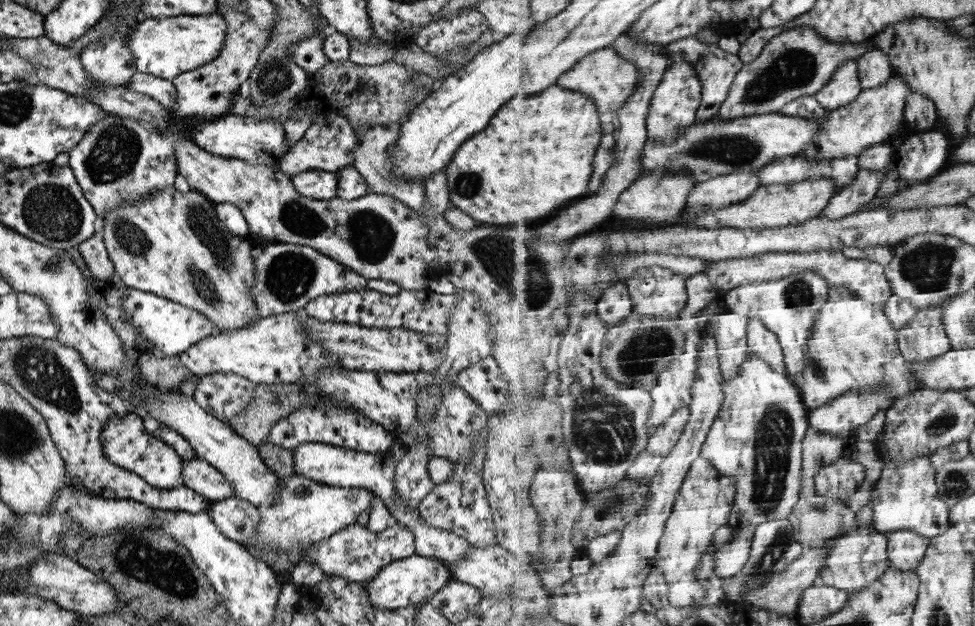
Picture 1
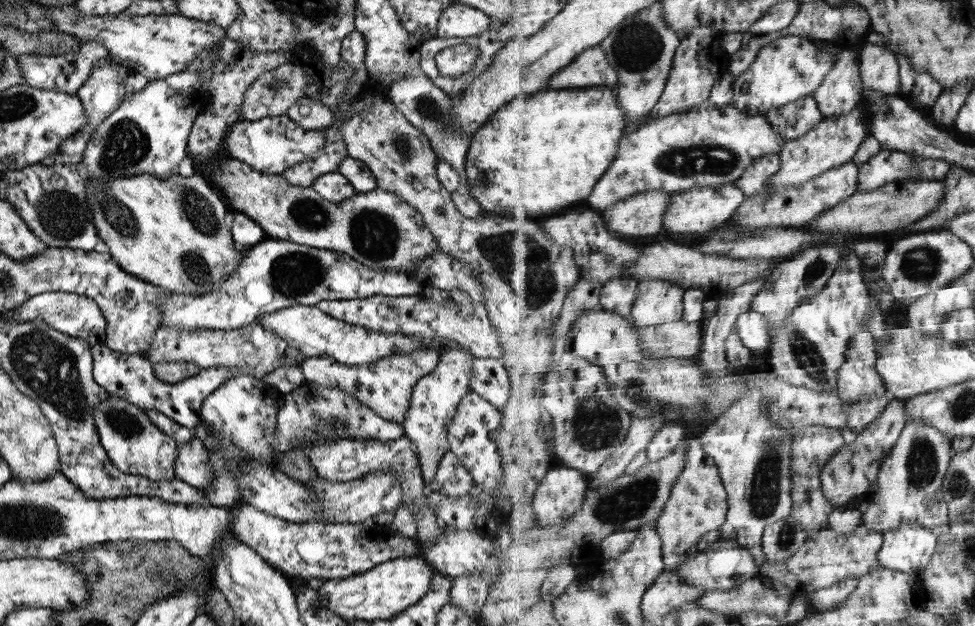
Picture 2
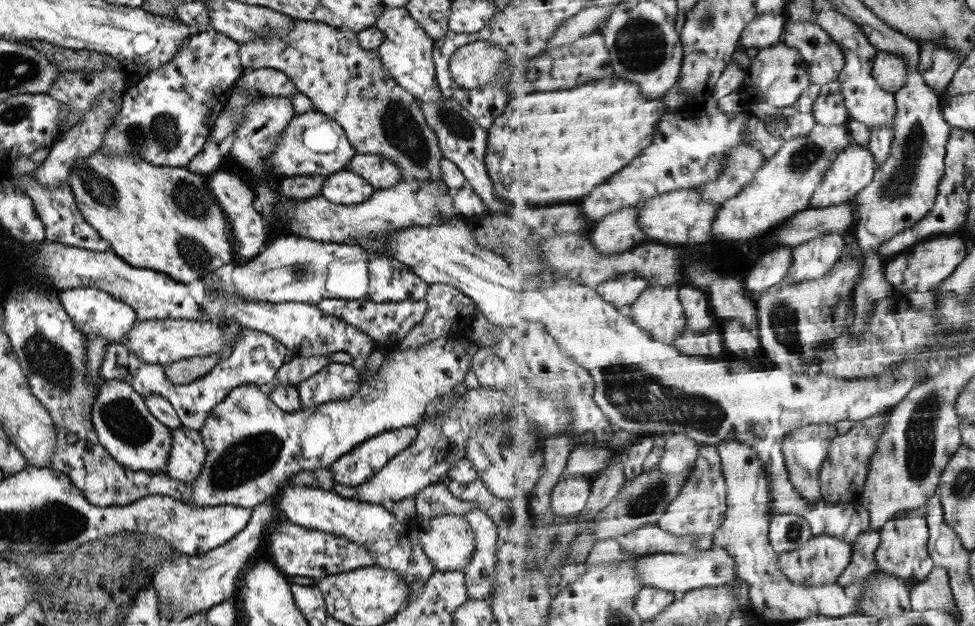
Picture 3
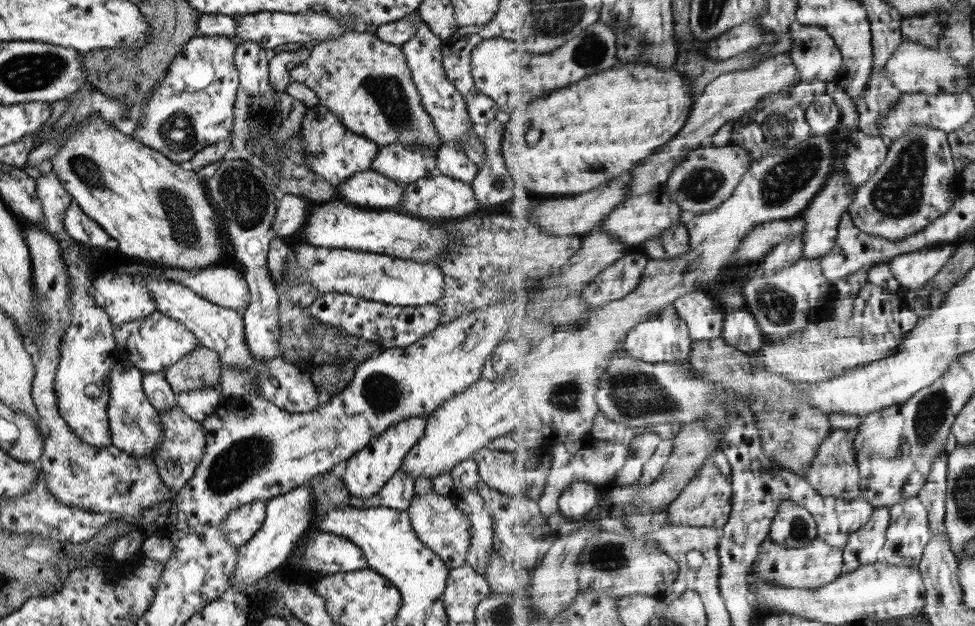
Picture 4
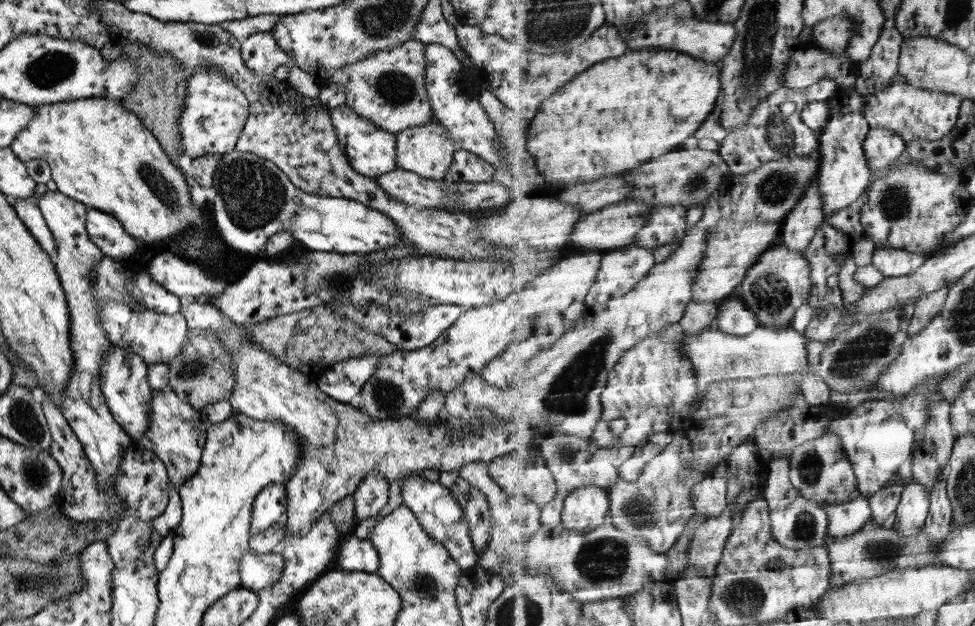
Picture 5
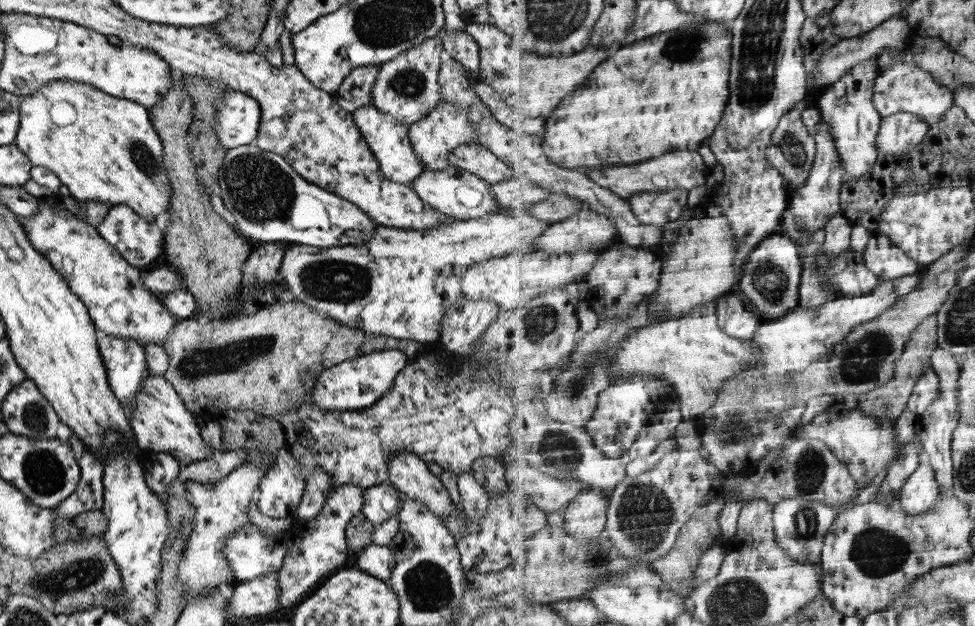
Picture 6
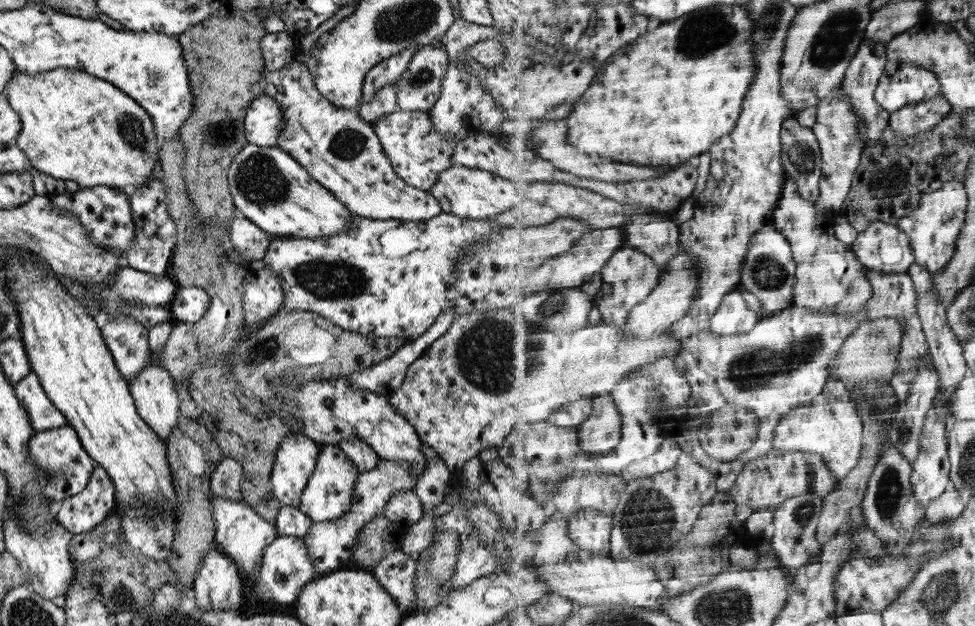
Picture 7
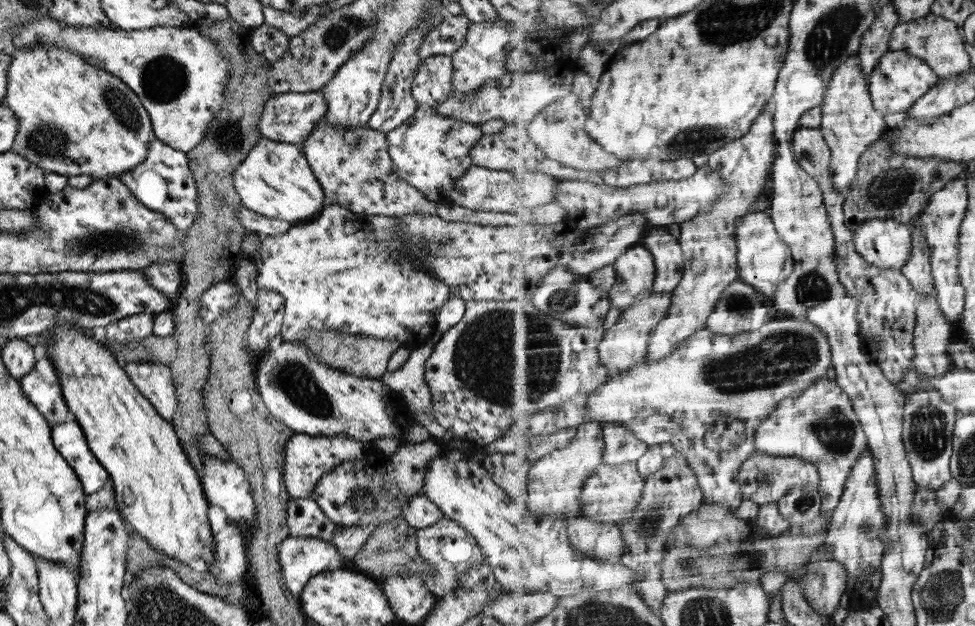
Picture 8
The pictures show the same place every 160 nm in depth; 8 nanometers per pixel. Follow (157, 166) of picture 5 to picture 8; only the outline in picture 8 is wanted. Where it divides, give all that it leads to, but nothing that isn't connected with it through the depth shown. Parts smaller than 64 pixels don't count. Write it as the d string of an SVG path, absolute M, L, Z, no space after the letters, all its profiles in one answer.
M59 46L15 48L7 67L6 93L3 106L11 110L17 120L13 151L45 172L43 185L55 193L67 185L68 177L85 175L93 181L117 177L133 171L145 160L149 142L154 139L147 113L135 96L113 74L87 64L80 54Z

